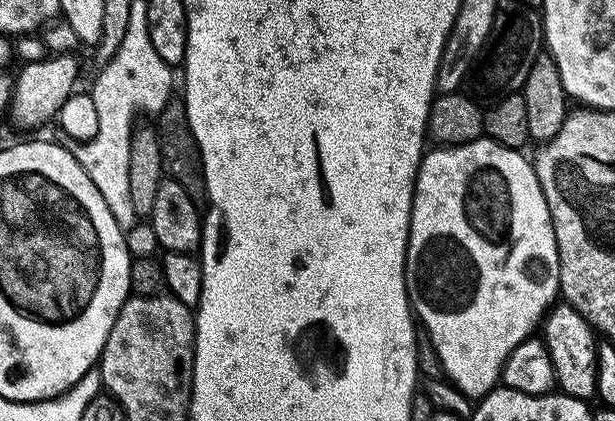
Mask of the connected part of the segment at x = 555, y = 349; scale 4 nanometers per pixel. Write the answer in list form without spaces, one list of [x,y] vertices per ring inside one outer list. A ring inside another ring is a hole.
[[[556,305],[546,316],[541,331],[555,366],[558,390],[573,398],[594,400],[599,390],[599,347],[595,343],[595,328],[585,321],[585,317],[581,317],[581,313],[577,313],[577,309]]]

